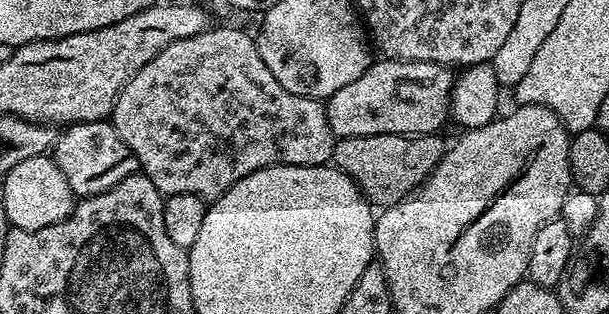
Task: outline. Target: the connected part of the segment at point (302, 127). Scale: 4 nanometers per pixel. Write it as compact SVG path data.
M214 25L196 33L196 37L184 37L160 49L118 94L112 122L124 145L137 157L141 174L149 177L164 197L192 193L213 201L236 185L236 181L248 177L248 173L278 163L320 167L334 157L336 136L328 125L325 102L288 93L272 77L272 69L264 65L255 36L238 27Z

